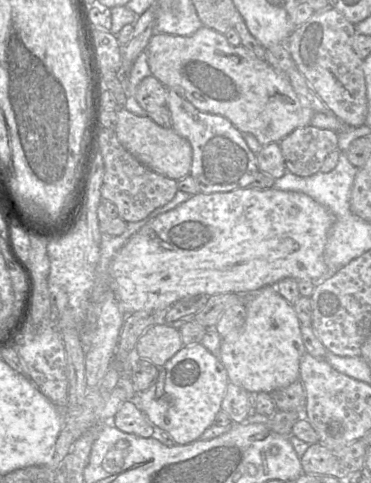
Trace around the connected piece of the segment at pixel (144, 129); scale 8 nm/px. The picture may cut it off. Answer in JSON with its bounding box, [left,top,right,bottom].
[116,108,192,180]

